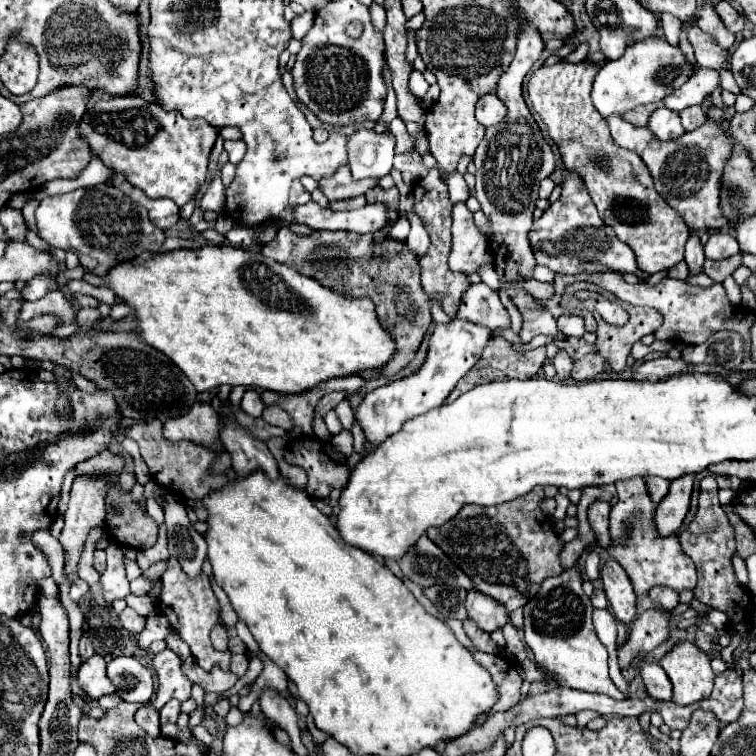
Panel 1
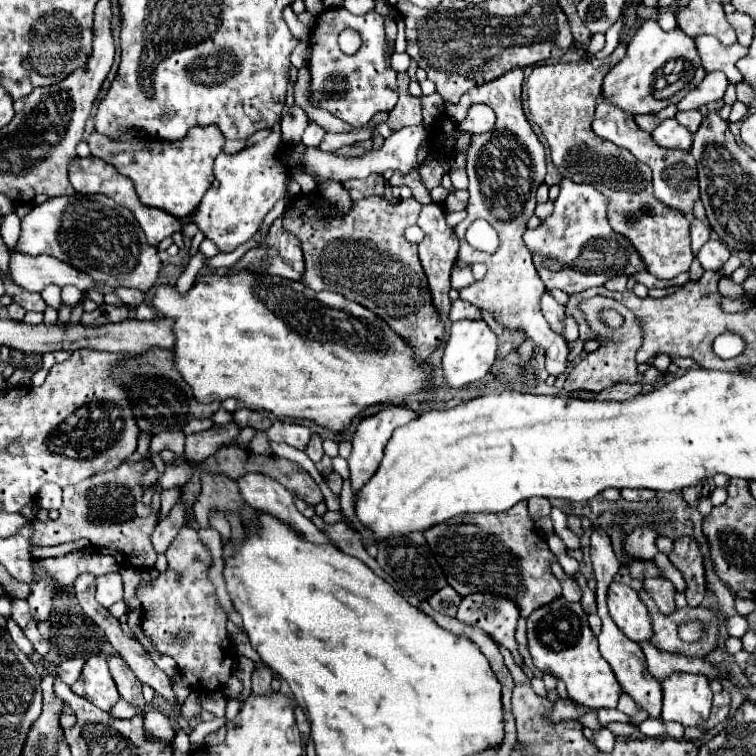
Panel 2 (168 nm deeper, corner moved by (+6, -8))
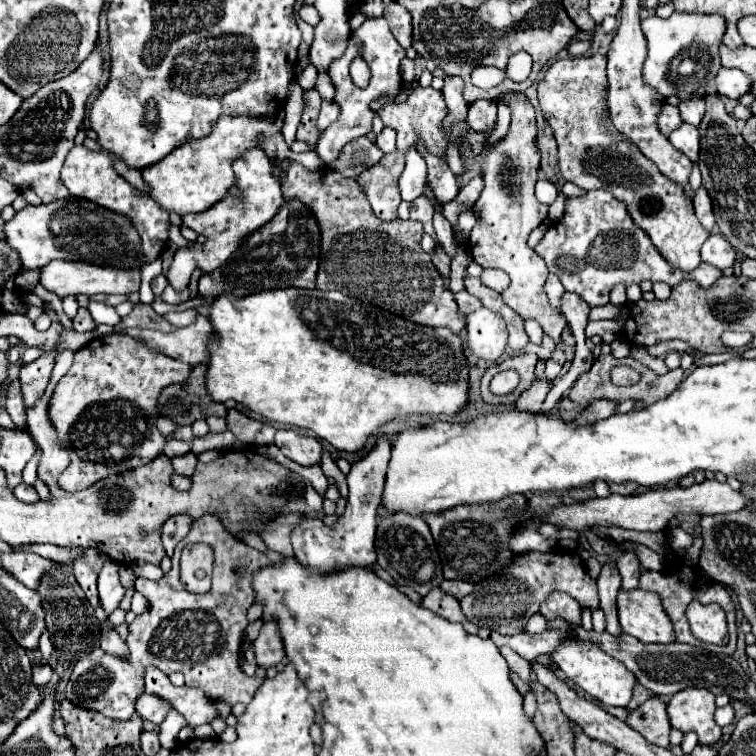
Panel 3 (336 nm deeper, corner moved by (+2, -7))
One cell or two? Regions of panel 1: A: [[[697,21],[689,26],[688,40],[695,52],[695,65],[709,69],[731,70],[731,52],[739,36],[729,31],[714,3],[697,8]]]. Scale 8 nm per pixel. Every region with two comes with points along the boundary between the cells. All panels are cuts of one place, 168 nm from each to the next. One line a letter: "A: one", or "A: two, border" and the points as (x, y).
A: two, border (694, 24), (709, 33), (721, 45), (730, 47)

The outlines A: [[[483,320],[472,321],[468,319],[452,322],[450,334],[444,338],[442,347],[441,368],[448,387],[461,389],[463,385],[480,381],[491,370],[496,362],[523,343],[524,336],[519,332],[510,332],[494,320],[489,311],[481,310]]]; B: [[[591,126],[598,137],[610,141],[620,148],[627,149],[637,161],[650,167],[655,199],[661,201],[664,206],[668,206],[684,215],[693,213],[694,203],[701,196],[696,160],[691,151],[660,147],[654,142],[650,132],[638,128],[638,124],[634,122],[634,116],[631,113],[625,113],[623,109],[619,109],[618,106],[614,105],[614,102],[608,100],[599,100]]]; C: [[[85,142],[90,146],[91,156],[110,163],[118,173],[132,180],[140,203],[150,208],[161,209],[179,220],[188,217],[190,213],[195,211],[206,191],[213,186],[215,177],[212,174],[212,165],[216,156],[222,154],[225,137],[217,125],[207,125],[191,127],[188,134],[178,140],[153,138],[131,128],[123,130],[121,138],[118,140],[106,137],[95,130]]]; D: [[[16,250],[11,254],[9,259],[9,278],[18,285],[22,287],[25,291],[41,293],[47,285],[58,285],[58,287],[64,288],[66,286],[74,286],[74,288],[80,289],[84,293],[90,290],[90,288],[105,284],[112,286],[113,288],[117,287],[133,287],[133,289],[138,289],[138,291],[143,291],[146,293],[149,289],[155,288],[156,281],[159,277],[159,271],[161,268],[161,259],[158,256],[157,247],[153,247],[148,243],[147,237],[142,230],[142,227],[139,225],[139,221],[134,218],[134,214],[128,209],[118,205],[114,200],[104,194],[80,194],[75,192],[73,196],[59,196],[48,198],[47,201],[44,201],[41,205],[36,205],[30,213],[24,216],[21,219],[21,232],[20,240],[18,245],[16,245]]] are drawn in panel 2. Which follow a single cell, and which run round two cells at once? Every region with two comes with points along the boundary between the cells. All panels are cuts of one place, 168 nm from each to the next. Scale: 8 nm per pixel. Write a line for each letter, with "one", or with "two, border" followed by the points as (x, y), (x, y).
A: two, border (482, 320), (496, 336), (497, 360)
B: one
C: one
D: two, border (16, 250), (35, 255), (50, 254), (85, 272), (97, 284)

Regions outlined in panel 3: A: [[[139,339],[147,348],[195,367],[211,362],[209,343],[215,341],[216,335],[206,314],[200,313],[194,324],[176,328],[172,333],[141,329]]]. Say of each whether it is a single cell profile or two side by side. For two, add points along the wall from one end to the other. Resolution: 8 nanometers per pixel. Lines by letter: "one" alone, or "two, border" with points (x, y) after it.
A: one

